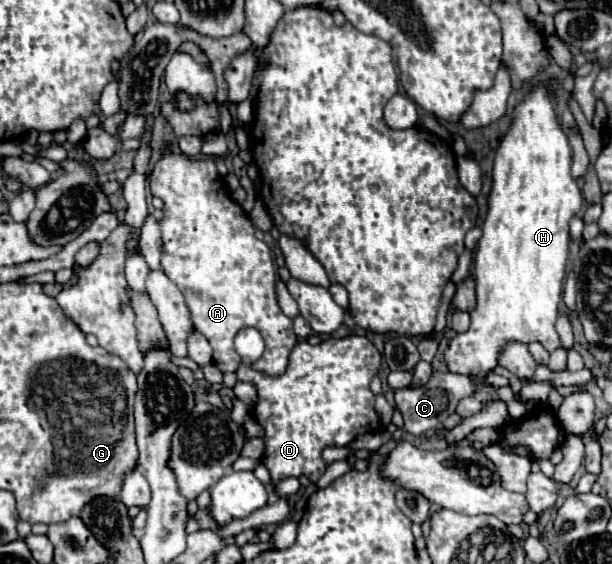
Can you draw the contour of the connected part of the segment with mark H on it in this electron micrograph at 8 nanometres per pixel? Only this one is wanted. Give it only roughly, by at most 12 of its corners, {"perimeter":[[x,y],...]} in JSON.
{"perimeter":[[545,86],[497,150],[477,306],[445,350],[501,400],[507,344],[561,346],[555,322],[581,192]]}

